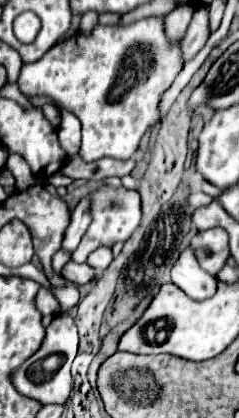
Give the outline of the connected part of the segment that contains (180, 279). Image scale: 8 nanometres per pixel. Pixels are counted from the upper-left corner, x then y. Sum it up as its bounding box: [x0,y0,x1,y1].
[171,247,217,301]

